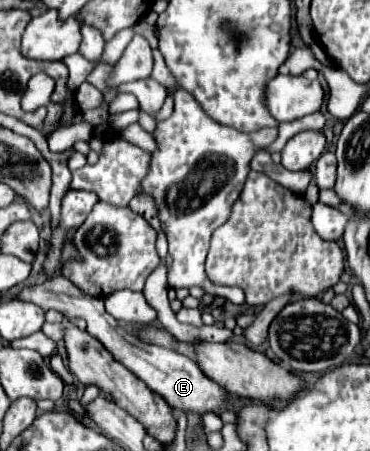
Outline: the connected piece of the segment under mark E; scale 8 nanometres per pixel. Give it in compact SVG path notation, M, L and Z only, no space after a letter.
M62 274L52 280L46 280L40 286L24 288L18 298L24 298L26 302L40 304L40 308L44 308L44 310L54 308L62 314L68 314L70 318L78 318L78 316L84 318L88 322L88 332L94 338L98 338L104 344L104 348L110 350L118 362L122 362L128 370L132 370L138 378L142 378L152 392L160 394L172 408L192 412L192 414L204 414L204 412L214 412L216 408L224 406L226 390L220 384L212 382L190 358L184 358L184 356L180 356L172 350L160 348L160 346L140 342L134 334L130 334L118 326L118 322L106 312L102 298L84 294L82 290L76 290L76 286L72 286L72 282L68 282L68 278L64 278Z

